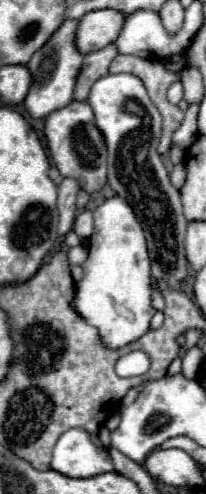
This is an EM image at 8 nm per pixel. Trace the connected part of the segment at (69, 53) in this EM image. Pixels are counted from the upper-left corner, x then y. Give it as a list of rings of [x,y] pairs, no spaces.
[[[65,19],[63,25],[51,35],[49,43],[45,43],[45,47],[41,47],[41,51],[37,51],[33,59],[27,63],[33,75],[33,83],[25,97],[25,107],[33,119],[47,117],[49,113],[73,101],[75,79],[83,63],[83,53],[79,53],[79,49],[75,47],[75,31],[77,31],[77,23],[73,23],[73,19]]]

